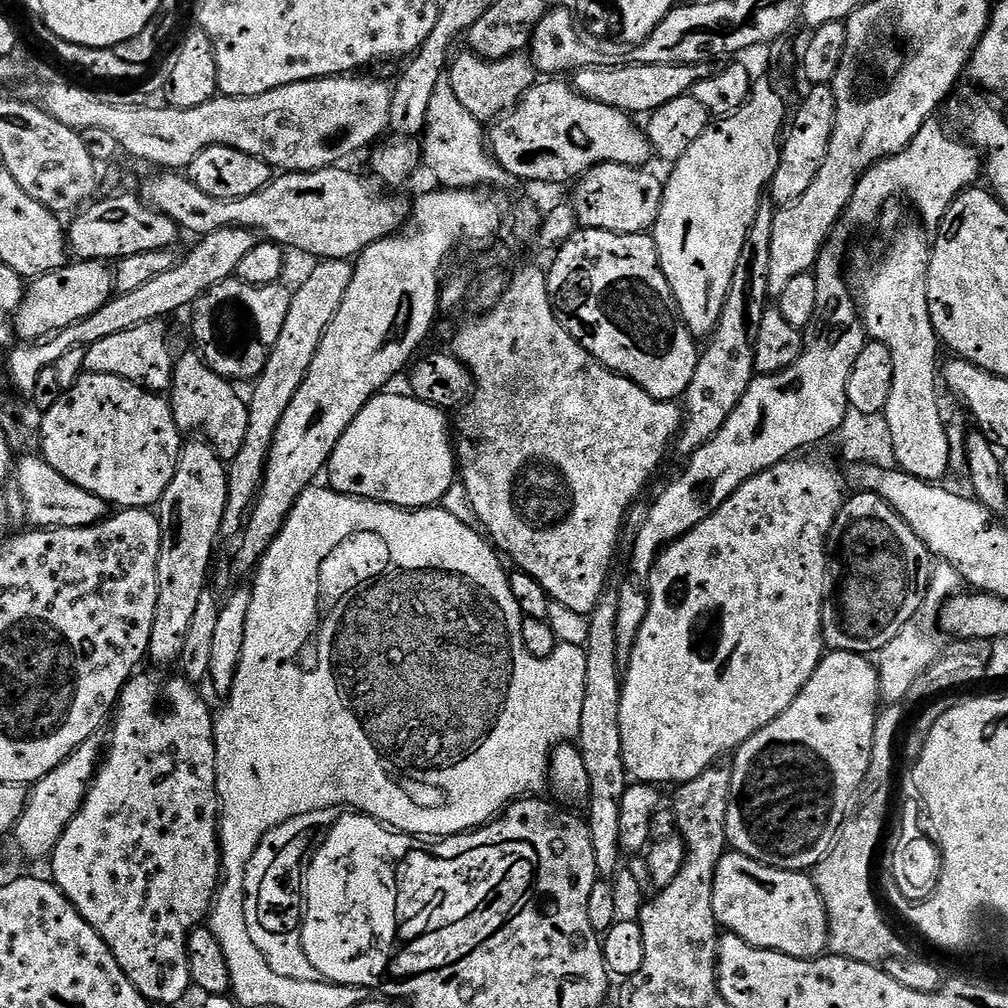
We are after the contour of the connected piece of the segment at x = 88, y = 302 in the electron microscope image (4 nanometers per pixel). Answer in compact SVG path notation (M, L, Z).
M98 260L69 262L64 267L37 276L25 287L20 308L14 314L16 335L24 342L39 342L49 336L90 318L94 310L102 310L114 295L113 269Z

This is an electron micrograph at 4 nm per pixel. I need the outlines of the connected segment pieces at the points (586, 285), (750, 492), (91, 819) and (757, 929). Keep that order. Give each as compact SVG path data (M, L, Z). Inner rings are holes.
M580 228L555 253L552 269L547 269L548 293L558 322L598 363L625 376L656 400L679 401L694 378L701 349L697 337L684 325L676 311L676 299L660 269L656 241L651 235L614 234L606 230Z
M789 458L781 464L775 464L770 470L750 478L706 522L694 526L682 538L668 545L656 560L654 570L648 583L648 613L642 622L642 630L638 630L638 638L628 656L626 667L622 672L622 706L620 707L620 725L622 726L622 758L624 769L633 781L653 786L679 786L698 778L710 767L717 763L719 756L735 753L740 745L754 735L762 726L774 722L778 714L782 714L794 698L810 682L816 667L826 655L824 631L822 630L822 610L826 585L830 580L828 571L828 535L838 518L840 508L846 499L846 480L836 468L823 464L820 460L800 460L804 458ZM703 616L720 616L720 637L716 640L716 649L709 656L703 656L696 649L696 627Z
M143 672L133 675L128 685L120 691L120 699L117 700L114 709L116 725L112 728L112 737L106 740L106 751L103 753L99 768L96 769L96 777L88 787L84 805L80 807L70 826L66 826L62 838L56 843L56 849L52 851L50 879L53 884L58 885L62 894L66 894L66 898L70 898L78 914L82 914L82 918L86 918L90 926L94 926L102 942L110 946L114 958L118 958L118 966L122 966L126 978L134 982L134 986L144 995L145 1000L153 1005L176 1004L187 994L188 988L193 987L188 965L188 936L209 919L222 879L216 724L214 712L208 709L207 702L196 693L197 685L193 681L185 680L180 674L159 676L156 672Z
M729 850L714 874L714 918L721 929L755 948L815 960L830 948L828 915L808 872L787 872Z

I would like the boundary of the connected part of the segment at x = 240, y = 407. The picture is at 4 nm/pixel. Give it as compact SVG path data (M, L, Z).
M195 351L182 355L172 371L170 403L174 422L184 434L199 434L211 444L221 460L230 462L242 450L248 425L248 405L245 397L235 392L233 381L225 380L204 363L203 356Z

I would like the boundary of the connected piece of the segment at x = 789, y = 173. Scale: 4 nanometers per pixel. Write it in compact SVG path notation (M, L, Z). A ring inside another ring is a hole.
M818 84L807 89L804 101L791 113L790 121L782 136L780 149L780 164L774 170L770 185L770 200L777 209L788 208L810 187L814 177L826 158L826 150L830 148L830 138L834 134L834 118L836 103L834 90L827 84Z

